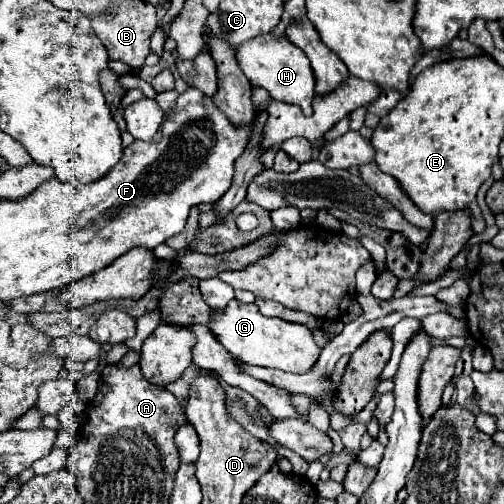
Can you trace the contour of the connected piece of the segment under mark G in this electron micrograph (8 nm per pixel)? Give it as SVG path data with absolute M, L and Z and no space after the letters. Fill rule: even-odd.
M239 300L229 302L227 310L219 316L213 316L213 322L209 322L207 326L233 356L253 366L279 368L291 374L305 374L313 368L321 354L321 348L315 344L313 334L307 326L263 316L255 304L243 304Z

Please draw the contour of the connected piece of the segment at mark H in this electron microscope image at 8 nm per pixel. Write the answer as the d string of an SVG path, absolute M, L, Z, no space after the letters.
M263 34L251 42L245 42L237 54L237 62L243 68L249 82L265 88L273 100L295 104L303 110L305 116L313 114L313 98L315 98L315 76L309 64L309 58L291 44L287 38L275 38L271 34Z

